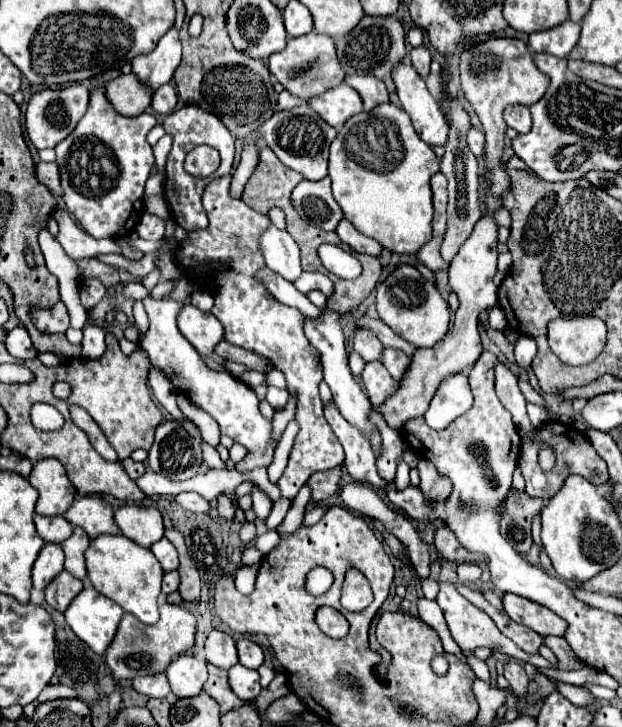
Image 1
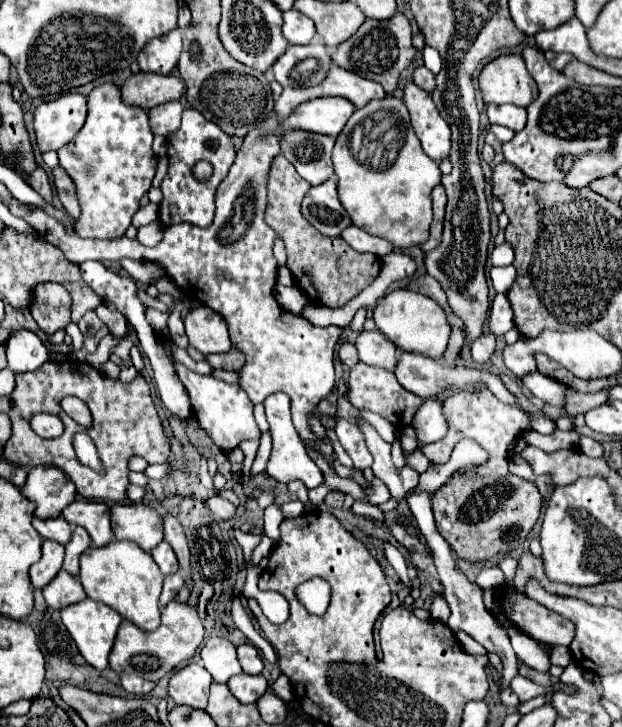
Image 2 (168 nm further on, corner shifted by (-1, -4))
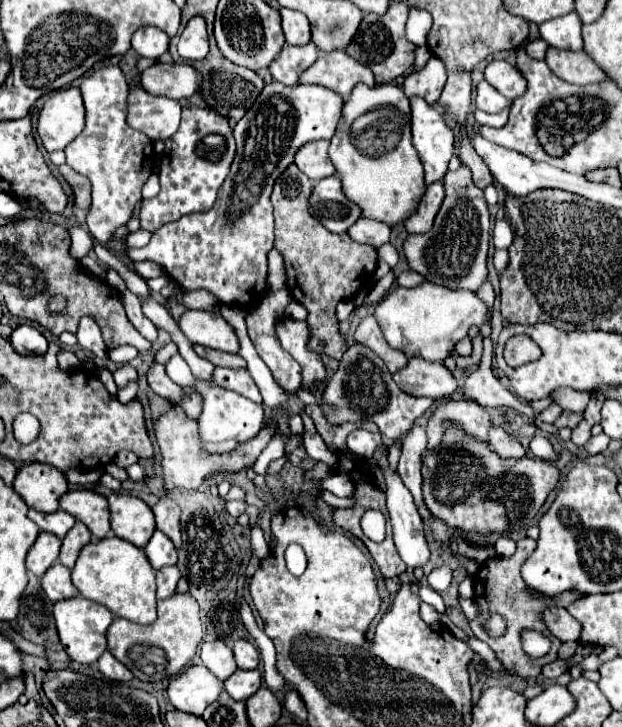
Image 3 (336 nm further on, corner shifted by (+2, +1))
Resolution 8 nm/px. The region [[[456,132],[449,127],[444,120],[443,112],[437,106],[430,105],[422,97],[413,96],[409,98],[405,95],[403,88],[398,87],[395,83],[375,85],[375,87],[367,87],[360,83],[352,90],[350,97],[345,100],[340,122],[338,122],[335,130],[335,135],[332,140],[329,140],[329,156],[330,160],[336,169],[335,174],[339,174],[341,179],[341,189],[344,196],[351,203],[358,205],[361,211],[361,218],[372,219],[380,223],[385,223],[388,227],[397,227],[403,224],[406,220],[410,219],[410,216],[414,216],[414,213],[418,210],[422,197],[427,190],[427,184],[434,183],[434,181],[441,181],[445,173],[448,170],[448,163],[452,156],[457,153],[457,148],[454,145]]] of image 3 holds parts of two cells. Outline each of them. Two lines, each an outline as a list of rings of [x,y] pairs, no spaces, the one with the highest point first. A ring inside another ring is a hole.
[[[360,83],[345,100],[335,135],[329,140],[329,156],[341,179],[341,189],[351,203],[358,205],[361,218],[385,223],[388,227],[403,224],[418,210],[427,190],[425,170],[411,135],[411,106],[403,88],[395,83],[367,87]]]
[[[418,96],[409,98],[409,103],[411,106],[412,143],[420,155],[420,160],[422,160],[426,183],[441,181],[447,173],[449,161],[457,153],[457,148],[454,145],[456,132],[447,125],[439,107],[430,105]]]

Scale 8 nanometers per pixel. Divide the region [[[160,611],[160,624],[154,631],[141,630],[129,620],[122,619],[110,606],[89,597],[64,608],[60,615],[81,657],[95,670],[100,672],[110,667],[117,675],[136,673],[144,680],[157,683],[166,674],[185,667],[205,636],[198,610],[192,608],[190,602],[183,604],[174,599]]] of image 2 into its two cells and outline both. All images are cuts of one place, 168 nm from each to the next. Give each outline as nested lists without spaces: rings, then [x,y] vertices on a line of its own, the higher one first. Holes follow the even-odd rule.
[[[87,597],[82,602],[71,604],[64,610],[60,611],[61,620],[67,632],[71,635],[71,639],[77,645],[81,657],[88,661],[98,672],[108,668],[108,656],[115,643],[115,638],[119,626],[122,622],[122,616],[117,614],[113,608],[96,600]]]
[[[174,599],[160,611],[160,624],[154,631],[141,630],[135,624],[129,623],[129,620],[122,619],[115,643],[108,656],[108,667],[113,669],[117,675],[136,673],[144,680],[157,683],[166,674],[185,667],[195,656],[205,636],[205,628],[203,628],[198,610],[192,608],[190,602],[183,604]]]

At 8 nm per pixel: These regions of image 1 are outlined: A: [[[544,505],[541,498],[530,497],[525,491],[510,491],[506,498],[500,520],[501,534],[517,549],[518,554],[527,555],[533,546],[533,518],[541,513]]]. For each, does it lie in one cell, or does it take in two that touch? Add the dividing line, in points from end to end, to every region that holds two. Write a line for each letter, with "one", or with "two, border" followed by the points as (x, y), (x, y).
A: one

